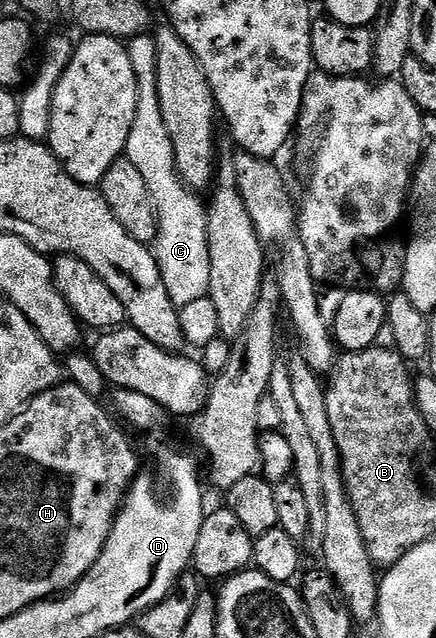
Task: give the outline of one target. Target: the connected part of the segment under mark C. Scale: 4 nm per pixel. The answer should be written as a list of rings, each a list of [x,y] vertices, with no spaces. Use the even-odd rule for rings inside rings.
[[[139,34],[137,38],[127,39],[126,45],[138,84],[138,108],[134,112],[134,128],[130,128],[130,140],[124,154],[128,162],[142,172],[142,180],[146,180],[158,224],[154,243],[156,263],[162,272],[162,284],[166,284],[166,292],[170,292],[170,300],[179,308],[208,293],[208,211],[205,203],[196,199],[199,197],[185,186],[176,171],[174,146],[170,144],[170,132],[166,132],[158,104],[155,37]]]

